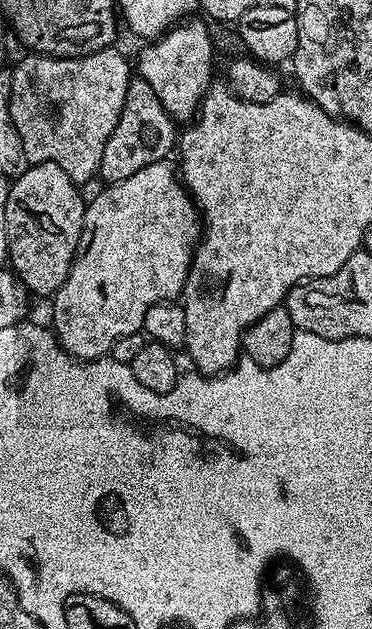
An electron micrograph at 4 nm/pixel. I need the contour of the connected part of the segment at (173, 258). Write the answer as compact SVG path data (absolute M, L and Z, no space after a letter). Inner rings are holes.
M163 159L154 162L150 166L142 166L142 170L130 174L130 178L109 183L107 186L104 186L104 189L93 200L89 199L87 201L84 210L84 221L82 222L82 234L76 247L76 256L72 260L66 282L54 293L50 300L50 303L52 303L52 321L50 321L50 327L56 333L56 339L60 341L61 348L69 356L81 362L107 357L111 353L114 342L118 342L118 338L129 336L143 329L146 310L150 306L175 301L183 293L184 283L192 265L192 253L195 252L202 235L202 221L197 213L196 205L192 203L192 198L188 195L178 175L177 169L173 165L171 168L168 163L167 159Z

